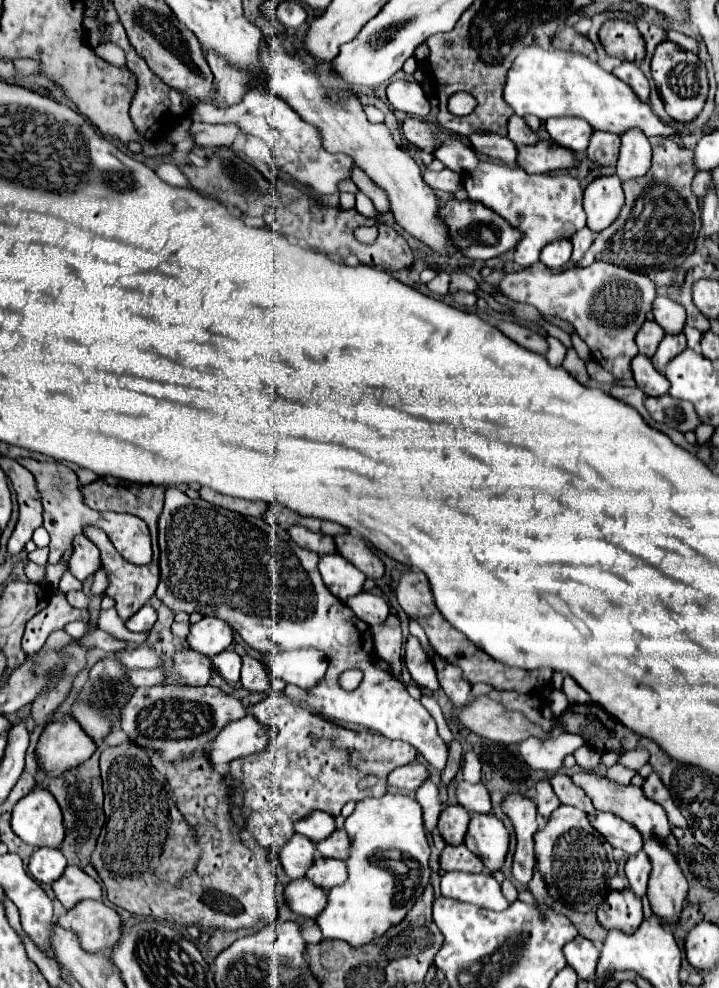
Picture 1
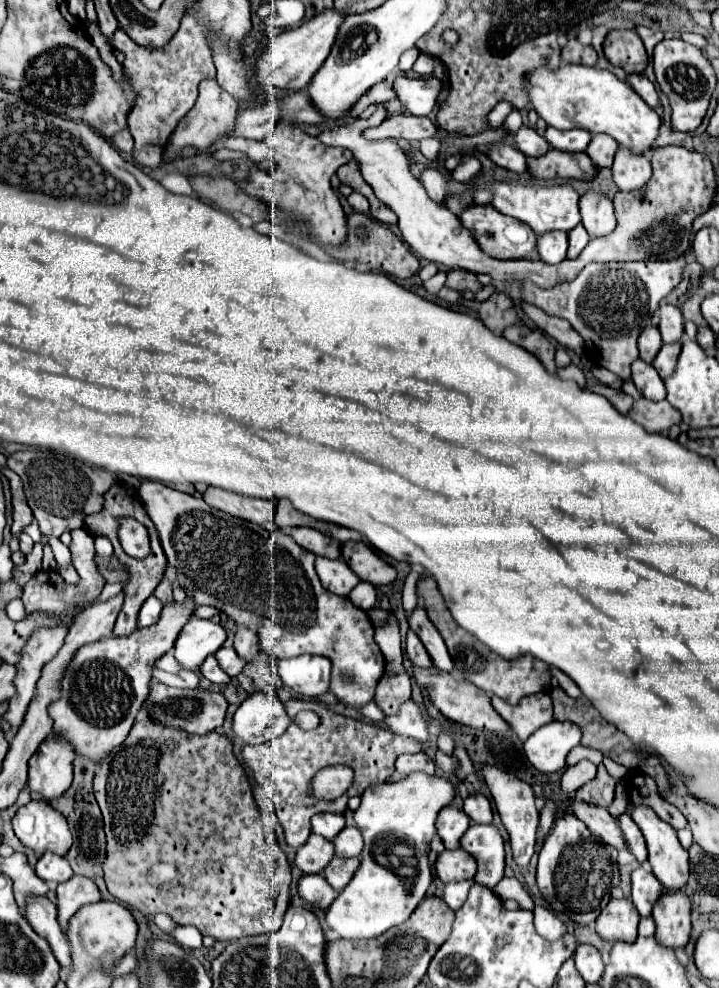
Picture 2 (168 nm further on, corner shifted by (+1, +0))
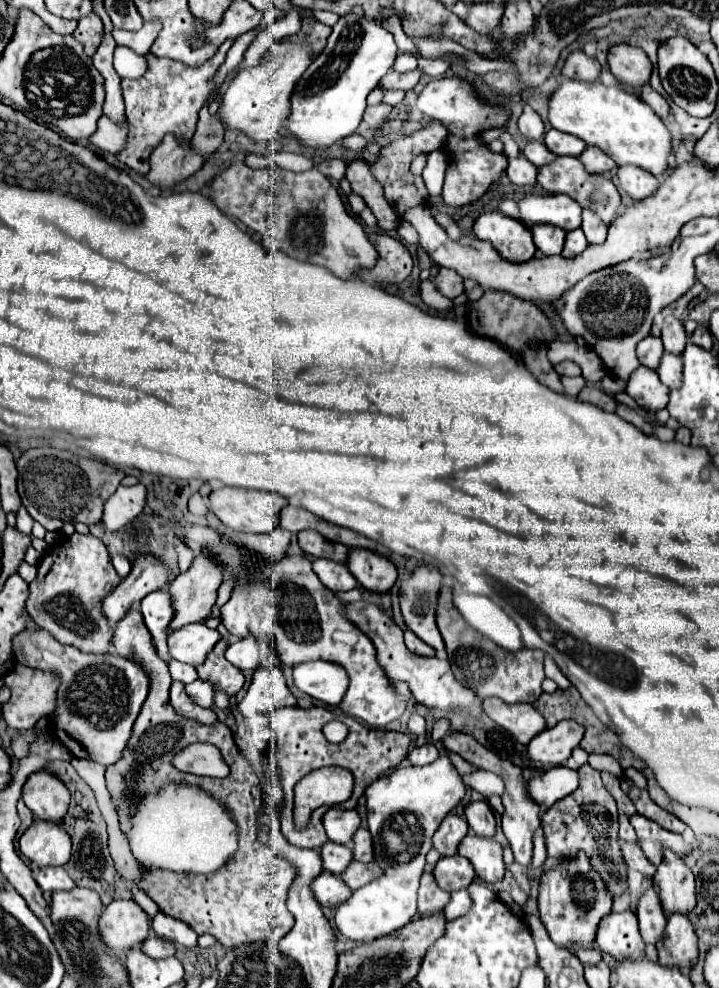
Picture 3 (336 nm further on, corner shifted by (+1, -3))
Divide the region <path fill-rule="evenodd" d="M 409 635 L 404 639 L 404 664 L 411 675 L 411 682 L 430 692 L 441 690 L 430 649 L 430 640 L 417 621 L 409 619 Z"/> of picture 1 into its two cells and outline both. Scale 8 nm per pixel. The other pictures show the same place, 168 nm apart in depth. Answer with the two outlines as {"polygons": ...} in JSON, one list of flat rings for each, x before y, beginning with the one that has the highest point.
{"polygons":[[[409,619,409,636,416,637,416,639,419,639,419,643,421,643,421,647,423,647,423,651,425,651,428,658,433,657,433,653,430,649,430,640,428,639,428,635,426,635,426,632,420,627,420,624,418,624,417,621,414,621,414,619]],[[406,636,404,639,404,664,411,675,411,682,420,688,430,689,430,692,441,690,436,667,433,660,428,658,419,639]]]}

